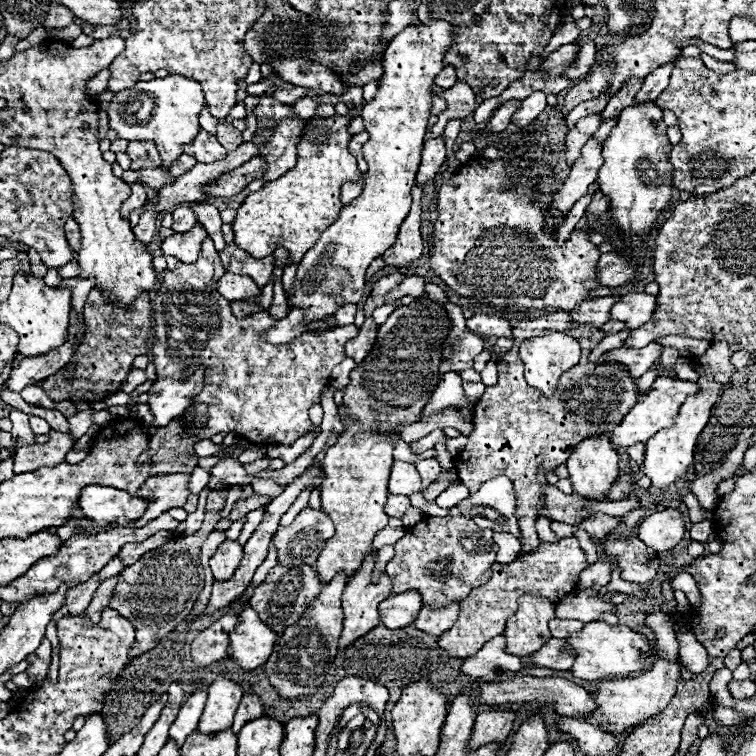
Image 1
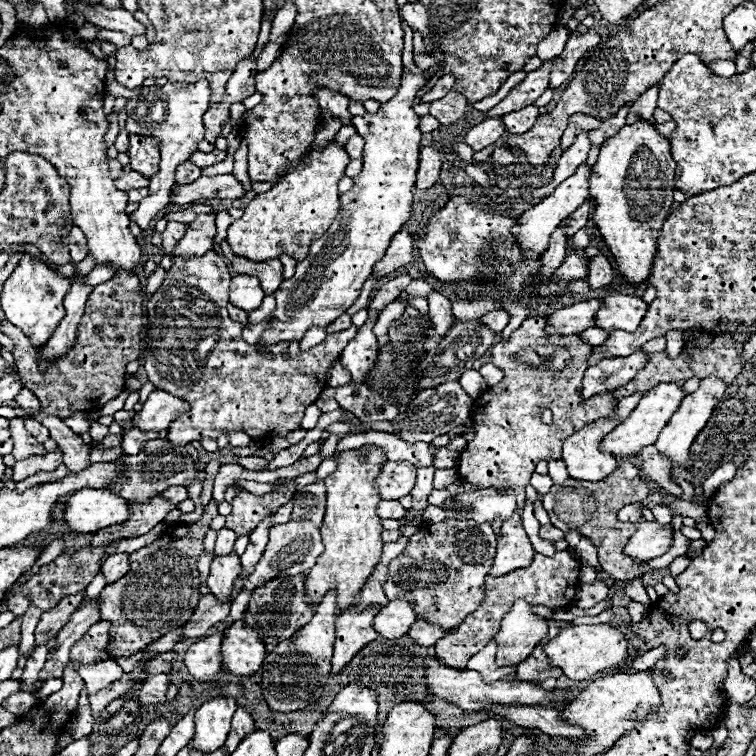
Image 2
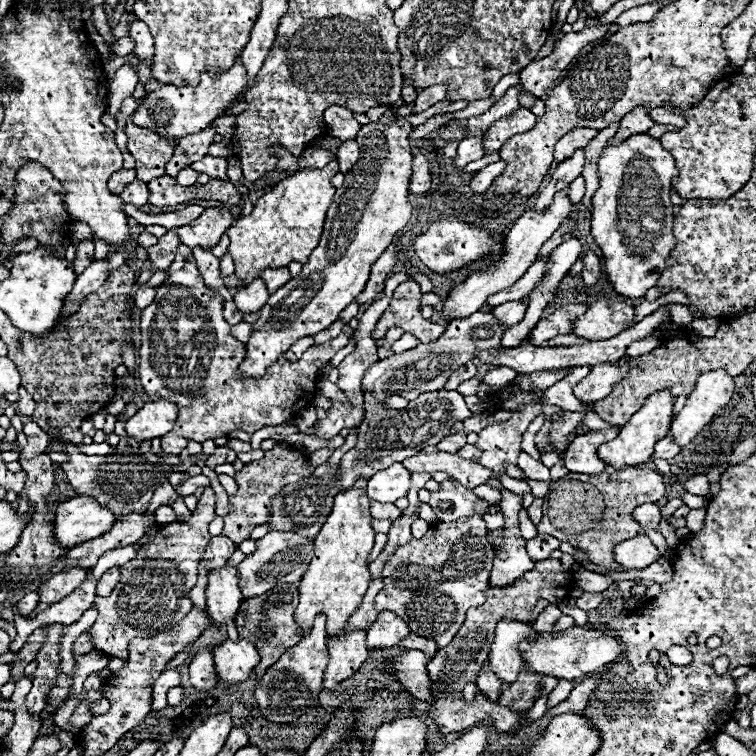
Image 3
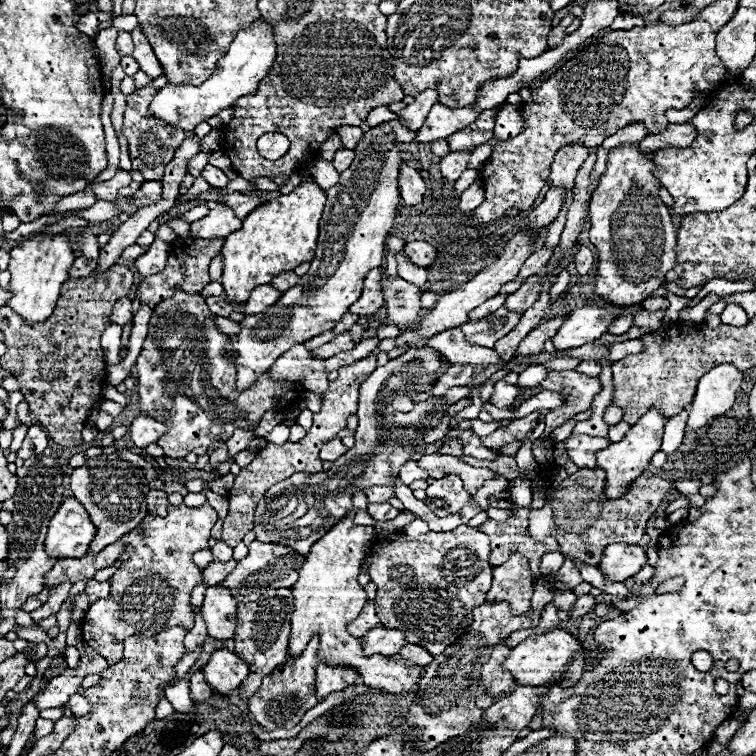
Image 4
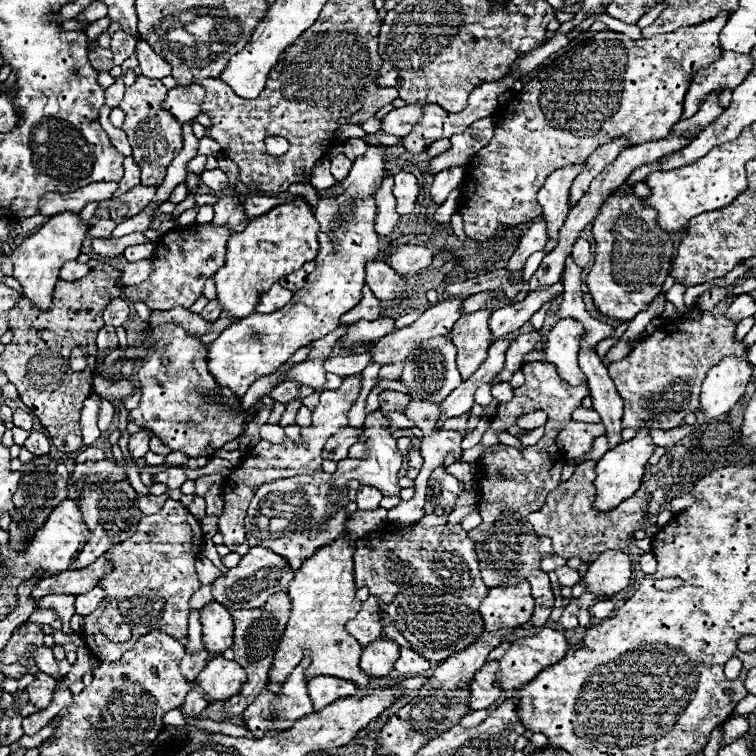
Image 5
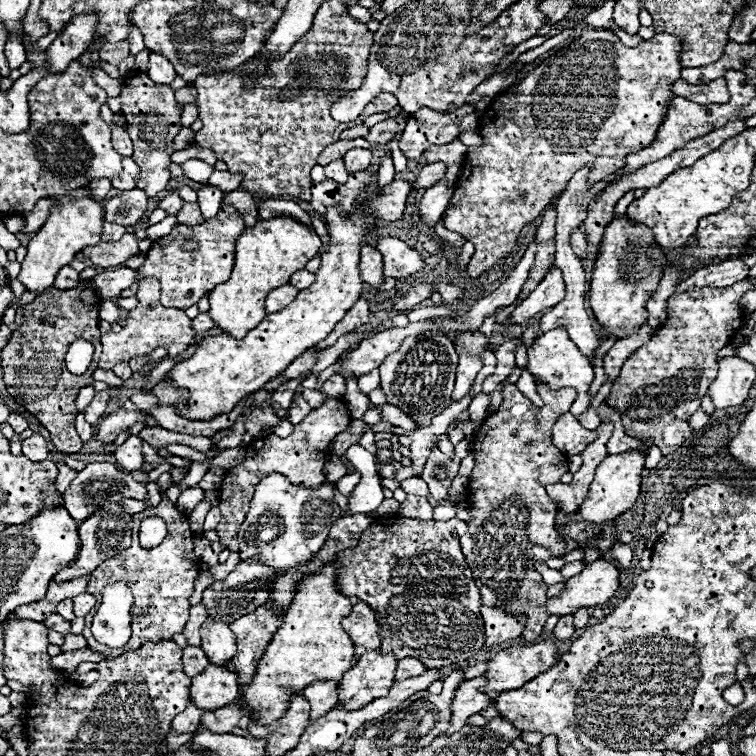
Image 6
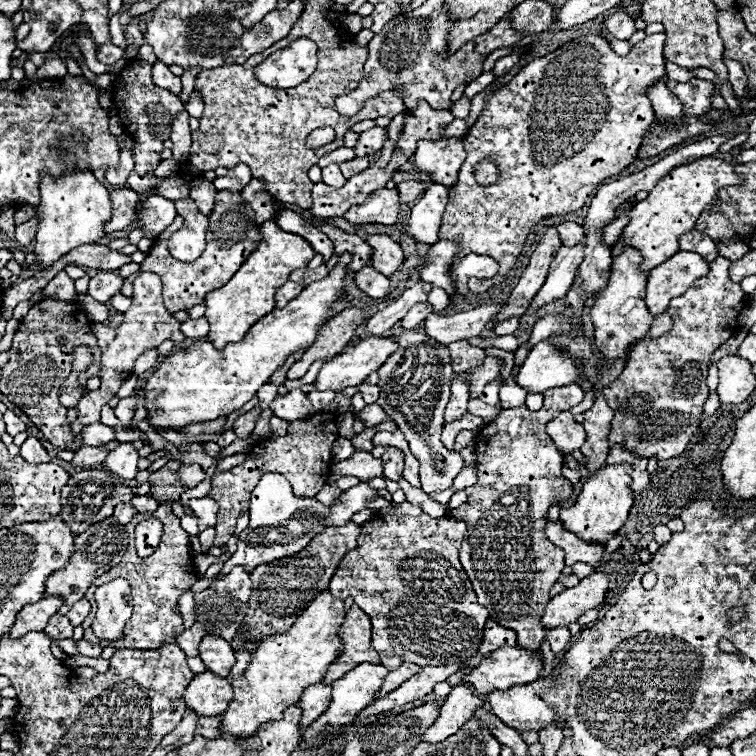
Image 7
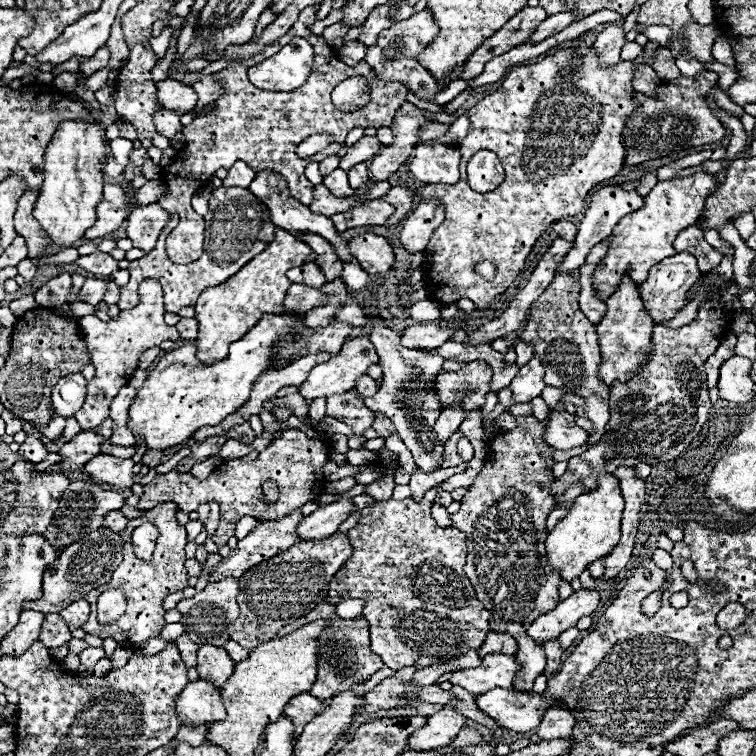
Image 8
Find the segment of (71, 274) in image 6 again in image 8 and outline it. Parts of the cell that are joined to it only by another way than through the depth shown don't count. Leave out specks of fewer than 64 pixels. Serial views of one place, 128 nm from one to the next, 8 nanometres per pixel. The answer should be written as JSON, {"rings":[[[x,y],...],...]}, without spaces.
{"rings":[[[60,274],[52,280],[48,280],[36,294],[36,302],[42,306],[42,308],[54,308],[54,306],[60,306],[66,302],[66,296],[72,288],[72,280],[70,280],[70,274]]]}

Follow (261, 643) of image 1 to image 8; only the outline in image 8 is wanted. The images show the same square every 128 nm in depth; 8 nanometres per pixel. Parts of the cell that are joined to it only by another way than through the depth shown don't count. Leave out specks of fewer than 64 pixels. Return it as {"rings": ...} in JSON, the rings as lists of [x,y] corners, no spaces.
{"rings":[[[204,680],[188,682],[176,696],[176,714],[182,724],[212,724],[226,718],[220,690]]]}

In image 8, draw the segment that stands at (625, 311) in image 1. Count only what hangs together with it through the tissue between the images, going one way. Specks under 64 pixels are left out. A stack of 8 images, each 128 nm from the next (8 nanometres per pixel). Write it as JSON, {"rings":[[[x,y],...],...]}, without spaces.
{"rings":[[[532,356],[532,360],[526,366],[522,366],[520,372],[514,376],[514,380],[510,382],[514,402],[526,404],[538,398],[540,392],[546,388],[542,378],[544,378],[544,366],[538,356]]]}

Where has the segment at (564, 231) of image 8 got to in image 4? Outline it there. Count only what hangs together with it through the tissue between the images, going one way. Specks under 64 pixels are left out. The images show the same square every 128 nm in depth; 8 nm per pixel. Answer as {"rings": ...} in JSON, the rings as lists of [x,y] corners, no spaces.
{"rings":[[[578,246],[576,254],[574,254],[574,266],[578,270],[578,274],[588,274],[592,270],[592,262],[594,262],[594,256],[590,252],[590,248],[586,246]]]}

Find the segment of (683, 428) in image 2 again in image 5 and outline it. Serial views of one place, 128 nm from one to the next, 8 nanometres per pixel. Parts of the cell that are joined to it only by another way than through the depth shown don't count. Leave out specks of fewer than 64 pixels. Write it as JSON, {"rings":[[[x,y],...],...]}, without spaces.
{"rings":[[[724,356],[720,364],[710,368],[700,394],[700,406],[706,410],[706,418],[726,414],[742,398],[750,376],[750,362],[738,356]]]}

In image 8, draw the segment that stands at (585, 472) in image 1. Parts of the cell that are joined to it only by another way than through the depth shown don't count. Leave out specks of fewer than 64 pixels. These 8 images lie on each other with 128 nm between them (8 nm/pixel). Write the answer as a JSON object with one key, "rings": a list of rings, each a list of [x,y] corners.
{"rings":[[[554,410],[548,416],[544,442],[556,450],[572,450],[584,446],[588,442],[588,434],[576,426],[574,414],[568,414],[566,410]]]}

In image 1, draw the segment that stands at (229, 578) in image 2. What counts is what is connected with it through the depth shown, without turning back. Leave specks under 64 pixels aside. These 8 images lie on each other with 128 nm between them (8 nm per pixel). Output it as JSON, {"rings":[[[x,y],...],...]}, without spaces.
{"rings":[[[236,540],[222,542],[216,554],[210,558],[214,580],[228,580],[228,576],[232,576],[232,572],[238,568],[240,560],[242,560],[242,546]]]}

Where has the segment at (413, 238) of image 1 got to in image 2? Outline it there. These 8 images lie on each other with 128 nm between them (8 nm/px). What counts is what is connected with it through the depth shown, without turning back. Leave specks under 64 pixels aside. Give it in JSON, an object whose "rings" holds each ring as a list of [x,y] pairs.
{"rings":[[[398,232],[392,242],[390,242],[390,248],[386,250],[384,258],[374,266],[374,276],[376,280],[388,276],[390,272],[398,270],[400,266],[404,264],[410,264],[412,262],[412,236],[408,232]]]}

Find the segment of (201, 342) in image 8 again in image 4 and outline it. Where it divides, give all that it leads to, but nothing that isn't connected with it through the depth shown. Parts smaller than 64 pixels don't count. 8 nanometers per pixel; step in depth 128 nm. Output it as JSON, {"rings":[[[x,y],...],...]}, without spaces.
{"rings":[[[302,182],[288,196],[280,196],[258,206],[244,218],[242,230],[226,236],[226,244],[222,248],[222,286],[228,302],[244,304],[256,284],[270,284],[272,276],[278,276],[278,272],[294,270],[298,264],[312,260],[324,202],[326,192],[318,184]]]}

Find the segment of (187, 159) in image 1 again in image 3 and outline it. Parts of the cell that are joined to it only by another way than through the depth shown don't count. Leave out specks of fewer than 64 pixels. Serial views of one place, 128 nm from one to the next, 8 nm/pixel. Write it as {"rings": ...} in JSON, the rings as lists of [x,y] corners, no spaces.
{"rings":[[[192,168],[180,170],[180,174],[178,174],[178,178],[176,178],[176,182],[178,182],[180,186],[192,186],[192,184],[196,184],[196,180],[198,180],[198,174],[196,174]]]}

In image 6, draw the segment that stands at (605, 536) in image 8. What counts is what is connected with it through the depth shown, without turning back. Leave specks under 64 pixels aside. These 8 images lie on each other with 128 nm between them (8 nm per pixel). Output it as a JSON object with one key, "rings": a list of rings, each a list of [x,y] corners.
{"rings":[[[636,450],[606,456],[604,462],[596,468],[596,476],[594,476],[594,482],[590,484],[588,496],[584,498],[584,502],[580,504],[576,514],[572,514],[572,520],[592,520],[592,522],[616,520],[616,516],[630,510],[640,494],[642,470],[644,470],[644,456]]]}

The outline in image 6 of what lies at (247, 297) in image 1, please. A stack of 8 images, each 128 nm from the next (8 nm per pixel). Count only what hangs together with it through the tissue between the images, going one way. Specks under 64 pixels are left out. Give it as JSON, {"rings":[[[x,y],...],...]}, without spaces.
{"rings":[[[292,284],[274,288],[266,298],[266,312],[278,312],[280,308],[286,308],[296,298],[296,292],[300,292],[300,290],[292,288]]]}

